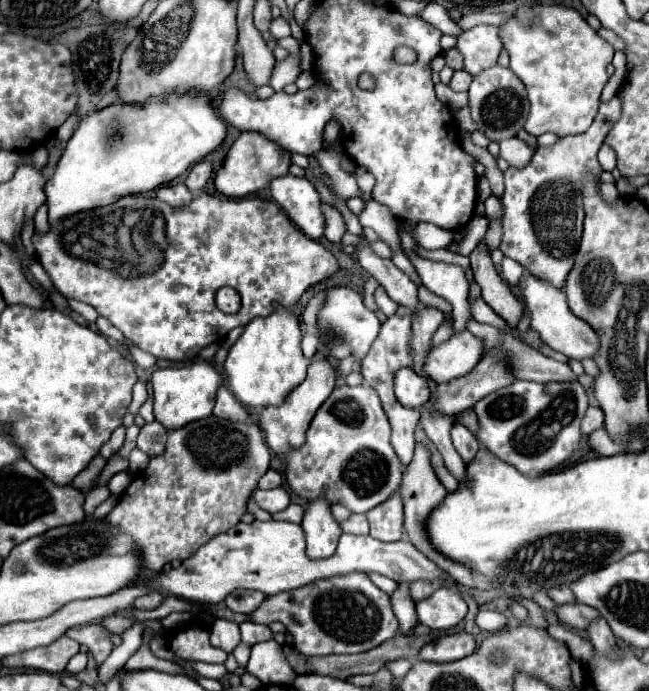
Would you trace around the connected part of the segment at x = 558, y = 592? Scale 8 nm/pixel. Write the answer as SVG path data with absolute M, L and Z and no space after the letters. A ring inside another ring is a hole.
M558 586L558 588L554 588L554 592L548 592L548 596L550 596L556 604L564 604L564 602L574 602L574 600L576 600L568 586Z

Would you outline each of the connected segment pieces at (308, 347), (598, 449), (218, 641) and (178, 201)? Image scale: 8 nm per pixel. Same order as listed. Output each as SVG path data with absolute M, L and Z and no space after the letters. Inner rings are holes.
M306 334L303 336L301 347L303 354L307 358L311 358L317 351L317 346L319 345L319 338L315 334Z
M604 428L592 432L590 438L588 438L588 442L590 442L592 450L594 450L598 456L614 456L614 454L622 452L622 446L616 444L614 440L610 440L610 436L606 436L606 430L604 430Z
M218 618L216 622L212 622L212 636L210 642L218 648L222 648L224 652L232 652L236 648L236 644L240 642L240 630L238 624L226 618Z
M176 184L176 186L160 186L156 190L156 198L170 206L186 206L186 204L190 204L190 200L194 196L184 184Z

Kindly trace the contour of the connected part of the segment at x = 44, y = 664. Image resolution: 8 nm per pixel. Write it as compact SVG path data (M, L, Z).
M62 636L48 648L36 648L8 656L6 660L2 660L2 664L10 668L36 668L50 674L62 674L66 670L68 660L78 652L80 652L80 644L70 640L68 636Z

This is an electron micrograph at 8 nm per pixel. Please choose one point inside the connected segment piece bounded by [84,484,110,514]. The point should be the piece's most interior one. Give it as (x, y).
(96, 496)

